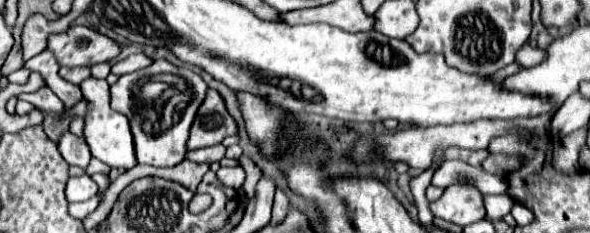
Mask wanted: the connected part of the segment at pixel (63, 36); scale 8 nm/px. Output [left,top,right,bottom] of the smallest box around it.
[48,25,120,67]

